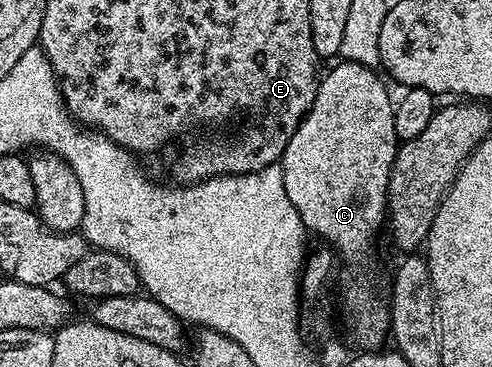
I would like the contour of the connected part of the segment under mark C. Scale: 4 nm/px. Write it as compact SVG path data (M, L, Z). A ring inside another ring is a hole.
M345 61L335 62L334 65L327 75L325 72L321 76L314 104L303 117L296 133L292 133L280 166L284 173L284 190L288 193L288 201L296 205L296 212L300 213L307 232L314 234L315 231L322 238L321 242L332 248L341 266L342 263L346 266L347 273L358 275L362 267L373 261L378 230L381 227L383 230L388 219L386 190L400 140L396 137L395 100L390 99L387 80L373 67Z

